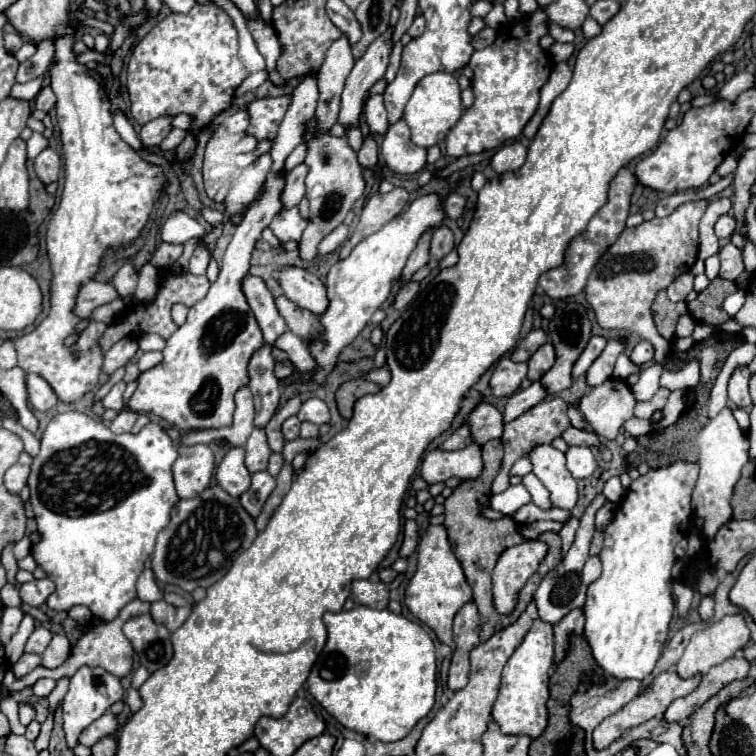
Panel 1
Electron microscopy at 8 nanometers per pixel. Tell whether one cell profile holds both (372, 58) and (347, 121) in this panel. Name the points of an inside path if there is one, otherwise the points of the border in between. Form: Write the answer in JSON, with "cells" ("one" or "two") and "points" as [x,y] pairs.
{"cells":"one","points":[[361,89]]}

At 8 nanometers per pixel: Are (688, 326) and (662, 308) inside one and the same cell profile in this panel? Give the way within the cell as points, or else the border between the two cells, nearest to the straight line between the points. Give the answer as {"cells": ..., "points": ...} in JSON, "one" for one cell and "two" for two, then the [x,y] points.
{"cells":"two","points":[[677,339],[676,326],[678,320],[680,319],[680,316],[683,316],[684,314],[688,313]]}

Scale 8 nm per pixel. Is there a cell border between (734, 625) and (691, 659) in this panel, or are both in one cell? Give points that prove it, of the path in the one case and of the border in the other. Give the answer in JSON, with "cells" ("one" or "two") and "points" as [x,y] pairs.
{"cells":"one","points":[[716,647]]}

